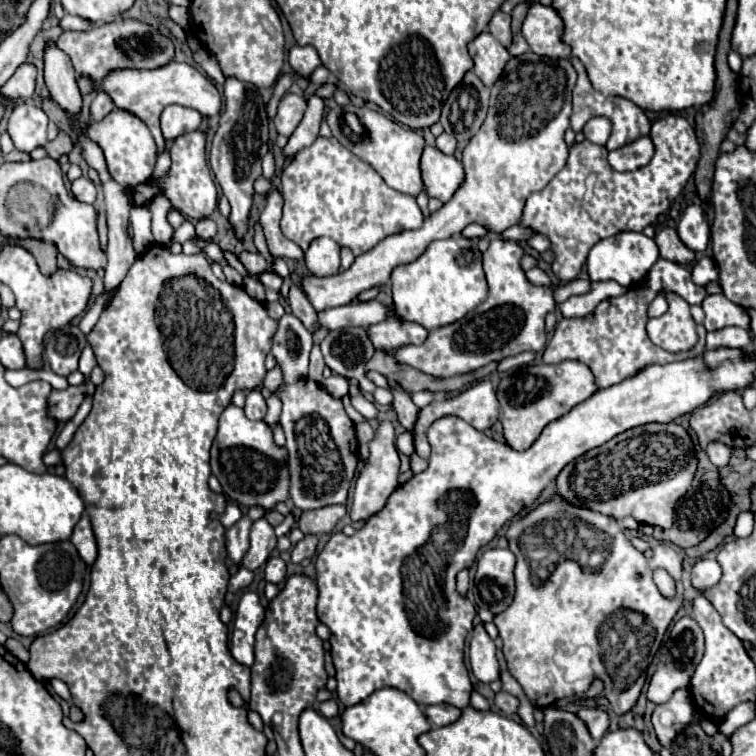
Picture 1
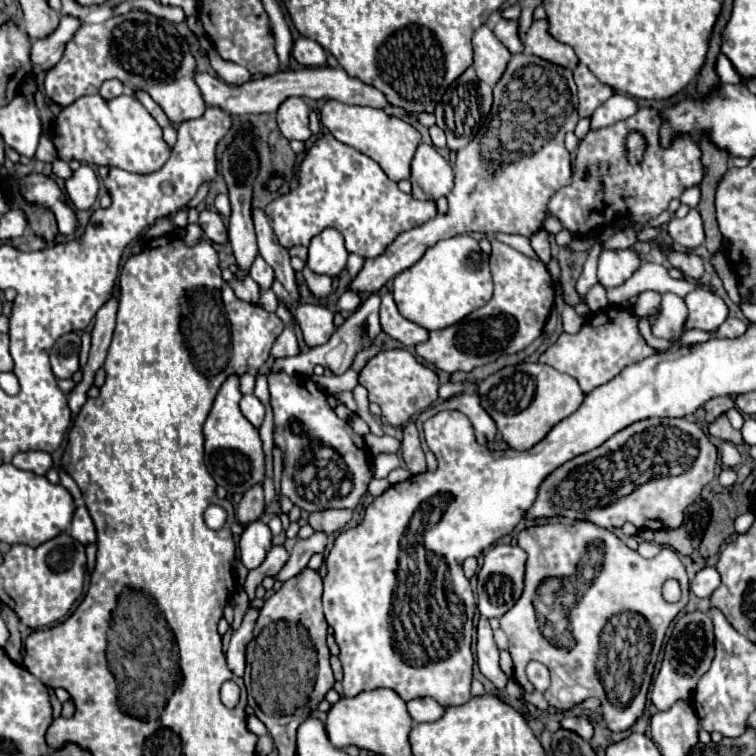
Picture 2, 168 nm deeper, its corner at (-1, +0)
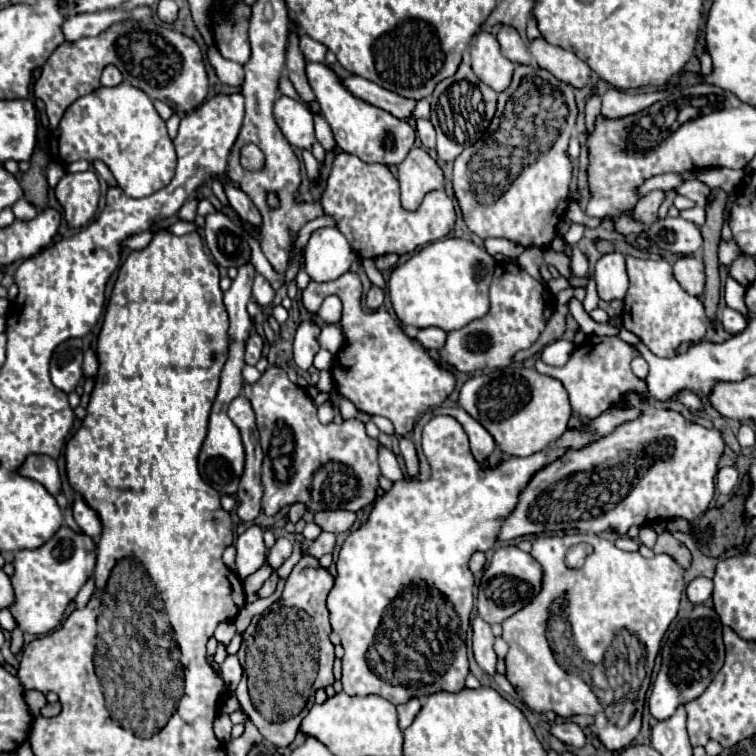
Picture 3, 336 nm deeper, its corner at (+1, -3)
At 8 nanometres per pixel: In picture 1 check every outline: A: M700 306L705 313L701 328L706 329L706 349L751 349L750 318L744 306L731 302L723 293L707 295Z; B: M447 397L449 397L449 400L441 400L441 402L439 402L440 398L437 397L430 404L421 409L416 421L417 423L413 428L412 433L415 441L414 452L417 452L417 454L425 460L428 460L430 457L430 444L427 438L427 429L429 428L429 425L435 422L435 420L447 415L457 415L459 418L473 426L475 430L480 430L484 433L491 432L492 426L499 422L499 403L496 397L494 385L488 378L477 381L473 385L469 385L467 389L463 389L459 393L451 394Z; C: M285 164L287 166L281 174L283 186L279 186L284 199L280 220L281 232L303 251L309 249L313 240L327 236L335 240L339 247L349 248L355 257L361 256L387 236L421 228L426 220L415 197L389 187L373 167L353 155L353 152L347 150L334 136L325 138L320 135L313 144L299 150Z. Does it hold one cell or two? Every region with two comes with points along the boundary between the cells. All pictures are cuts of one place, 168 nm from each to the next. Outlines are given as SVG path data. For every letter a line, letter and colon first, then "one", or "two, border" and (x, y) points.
A: two, border (747, 329), (737, 325), (729, 325), (706, 331)
B: one
C: one

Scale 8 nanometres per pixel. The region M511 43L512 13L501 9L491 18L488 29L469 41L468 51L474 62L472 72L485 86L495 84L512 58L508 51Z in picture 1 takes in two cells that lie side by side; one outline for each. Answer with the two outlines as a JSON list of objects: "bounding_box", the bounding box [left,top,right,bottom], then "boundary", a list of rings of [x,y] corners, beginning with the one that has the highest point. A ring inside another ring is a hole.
[{"bounding_box":[487,9,512,48],"boundary":[[[499,9],[491,18],[487,30],[502,46],[510,48],[512,43],[512,13],[505,13]]]},{"bounding_box":[468,30,512,87],"boundary":[[[488,30],[469,41],[468,51],[474,62],[472,72],[476,73],[487,87],[495,84],[507,61],[512,58],[508,49],[502,46]]]}]

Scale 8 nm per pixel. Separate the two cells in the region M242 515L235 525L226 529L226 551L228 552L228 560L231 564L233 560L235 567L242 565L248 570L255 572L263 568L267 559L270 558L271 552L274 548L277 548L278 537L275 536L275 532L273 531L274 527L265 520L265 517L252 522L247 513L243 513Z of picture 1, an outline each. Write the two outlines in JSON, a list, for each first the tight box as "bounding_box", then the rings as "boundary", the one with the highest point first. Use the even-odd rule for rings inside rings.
[{"bounding_box":[226,514,253,566],"boundary":[[[242,514],[240,520],[235,525],[226,529],[226,551],[228,552],[228,560],[234,566],[241,565],[243,556],[247,553],[250,544],[250,528],[253,522],[246,514]]]},{"bounding_box":[242,518,277,571],"boundary":[[[259,518],[253,522],[250,528],[250,544],[245,556],[243,556],[242,566],[248,570],[258,571],[263,568],[271,552],[277,548],[277,536],[273,531],[273,526],[265,520]]]}]

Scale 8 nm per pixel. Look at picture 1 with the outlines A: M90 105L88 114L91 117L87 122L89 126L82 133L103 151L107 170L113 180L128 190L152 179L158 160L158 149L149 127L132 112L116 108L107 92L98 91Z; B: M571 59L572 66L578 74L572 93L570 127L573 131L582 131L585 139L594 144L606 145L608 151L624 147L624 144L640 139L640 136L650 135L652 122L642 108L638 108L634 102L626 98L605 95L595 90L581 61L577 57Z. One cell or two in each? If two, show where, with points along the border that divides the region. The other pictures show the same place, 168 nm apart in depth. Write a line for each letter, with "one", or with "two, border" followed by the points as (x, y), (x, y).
A: two, border (115, 108), (100, 119), (89, 122)
B: two, border (582, 130), (581, 128), (595, 115), (603, 115), (611, 125), (606, 144)

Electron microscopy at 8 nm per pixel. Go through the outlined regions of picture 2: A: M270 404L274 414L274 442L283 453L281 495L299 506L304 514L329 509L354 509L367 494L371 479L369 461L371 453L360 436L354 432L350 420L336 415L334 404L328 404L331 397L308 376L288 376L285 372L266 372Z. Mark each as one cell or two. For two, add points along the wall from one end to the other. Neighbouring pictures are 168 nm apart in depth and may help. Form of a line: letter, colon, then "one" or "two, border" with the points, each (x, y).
A: one

